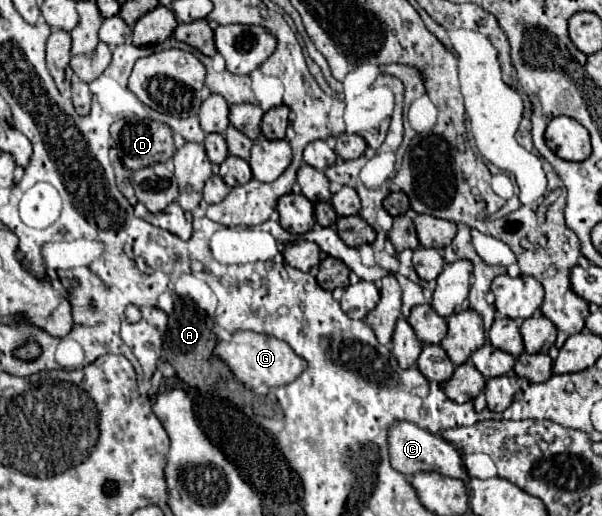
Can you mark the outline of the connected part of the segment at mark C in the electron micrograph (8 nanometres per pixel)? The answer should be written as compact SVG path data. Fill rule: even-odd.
M406 420L394 422L388 428L388 452L390 452L390 464L394 470L402 472L404 476L412 476L420 470L436 470L450 478L462 478L468 480L464 466L462 466L462 454L456 450L454 444L426 432L424 428L418 428L416 424L410 424Z

